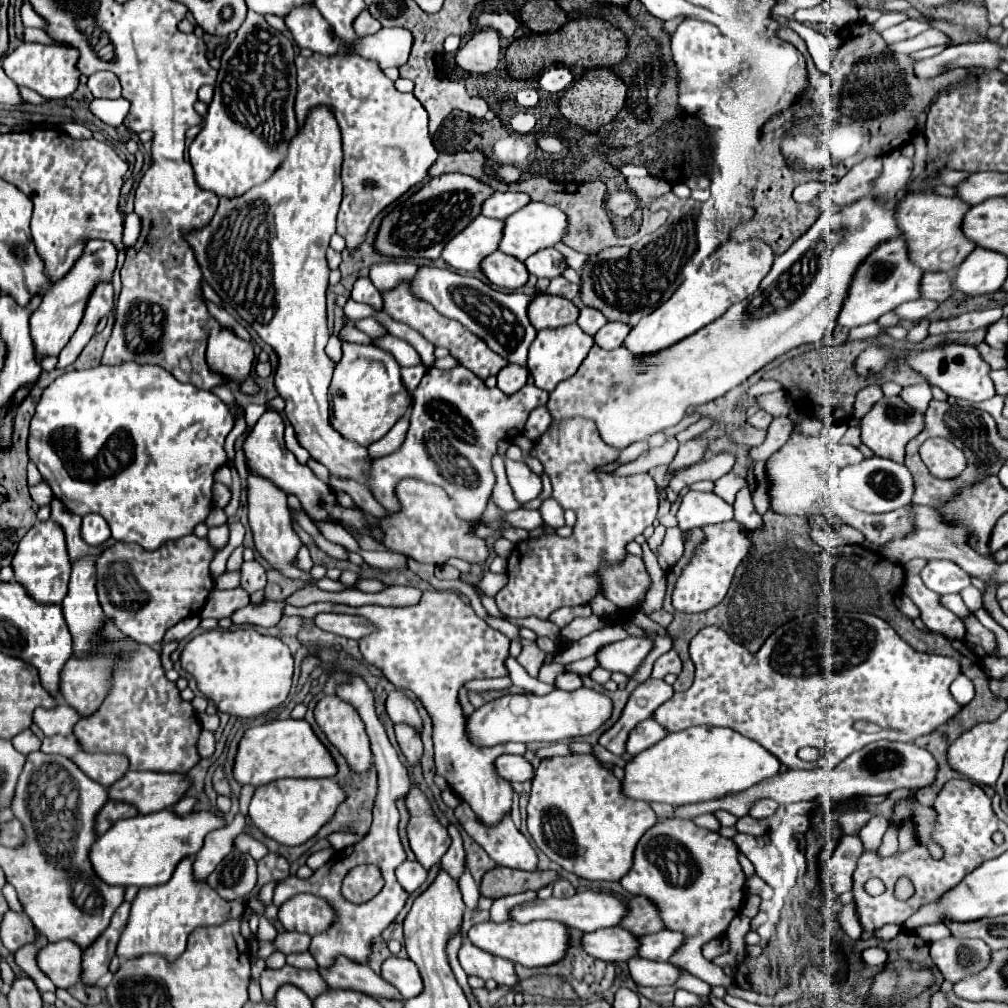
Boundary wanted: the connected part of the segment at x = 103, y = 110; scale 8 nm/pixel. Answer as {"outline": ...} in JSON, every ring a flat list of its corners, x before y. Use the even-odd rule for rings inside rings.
{"outline":[[119,97,119,99,93,99,91,107,93,115,97,115,103,123,111,127,119,127,129,113,129,101]]}

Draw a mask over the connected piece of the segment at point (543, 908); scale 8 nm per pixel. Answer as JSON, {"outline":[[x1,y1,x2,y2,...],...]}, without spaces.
{"outline":[[581,891,581,893,577,893,573,897,567,897,567,899,549,897,545,901,535,899,533,903,523,903,523,905,519,905,513,911,513,919,517,919,519,923,535,921,535,919,553,919,553,921,561,921,561,923,565,923,565,925,569,925,573,929,579,929,583,933,589,933,589,931,597,931,597,929,603,929,603,927,615,927,615,925,619,925,627,913,629,913,627,903,621,901,621,899,617,899,611,893]]}

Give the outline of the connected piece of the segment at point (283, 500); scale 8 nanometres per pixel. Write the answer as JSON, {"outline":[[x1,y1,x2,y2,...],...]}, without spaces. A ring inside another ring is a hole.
{"outline":[[249,471,247,477,247,507,249,507,249,525,255,537,255,549,285,577,293,577,293,579,303,579,303,581,311,581,309,573,303,573,297,567,291,567,291,561,297,557,297,549,301,547,301,541,297,537,297,533,291,527,291,511,287,505,287,495,277,489,271,481,255,475]]}

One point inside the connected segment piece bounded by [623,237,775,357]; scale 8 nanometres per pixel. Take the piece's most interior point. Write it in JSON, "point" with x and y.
{"point":[734,271]}

